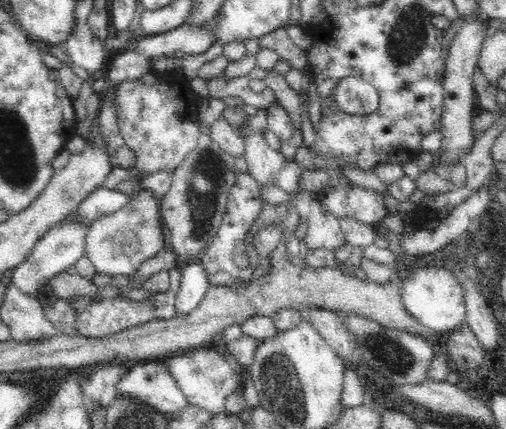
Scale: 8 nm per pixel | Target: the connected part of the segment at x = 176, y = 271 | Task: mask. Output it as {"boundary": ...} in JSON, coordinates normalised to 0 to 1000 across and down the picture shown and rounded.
{"boundary":[[[354,622],[332,627],[336,671],[332,681],[310,681],[285,702],[265,702],[249,688],[215,683],[211,692],[180,704],[150,739],[150,783],[202,788],[304,744],[336,744],[350,734],[346,697],[354,676],[358,632]]]}

